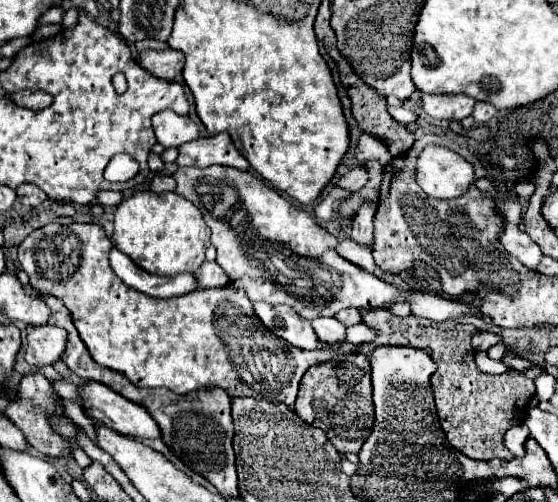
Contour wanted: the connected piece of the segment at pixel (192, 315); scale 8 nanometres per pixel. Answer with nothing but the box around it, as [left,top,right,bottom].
[18,222,362,406]

